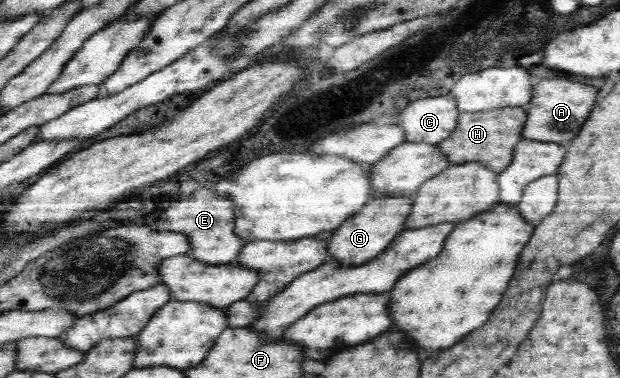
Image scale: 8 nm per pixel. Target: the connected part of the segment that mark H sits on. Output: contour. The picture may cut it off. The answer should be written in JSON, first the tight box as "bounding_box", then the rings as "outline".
{"bounding_box":[437,107,527,174],"outline":[[[504,107],[482,112],[459,112],[455,129],[446,137],[446,140],[442,140],[437,146],[450,164],[479,163],[486,169],[490,169],[491,172],[498,174],[511,163],[514,148],[522,140],[521,130],[526,119],[527,111],[524,107]]]}

